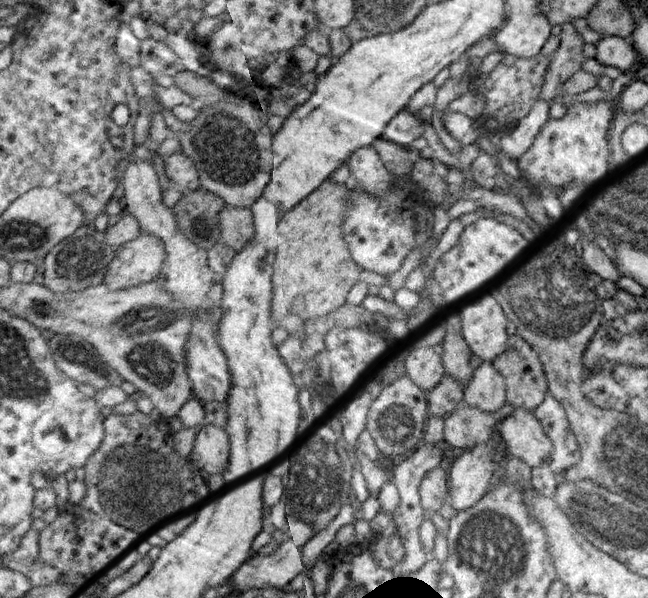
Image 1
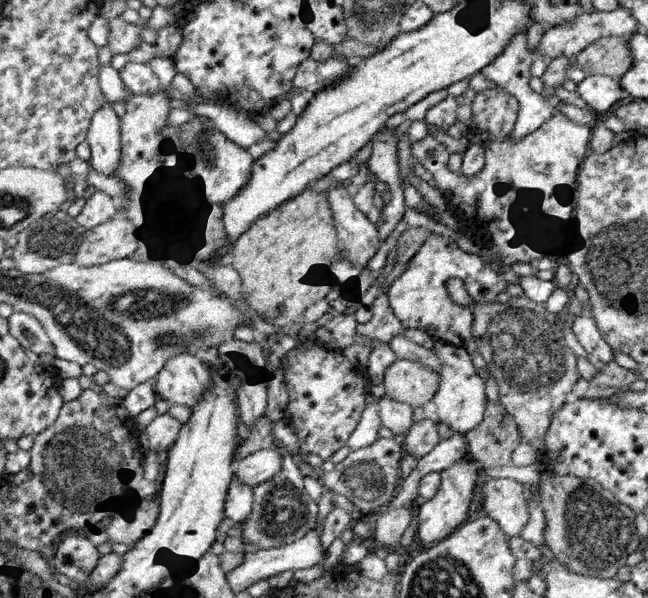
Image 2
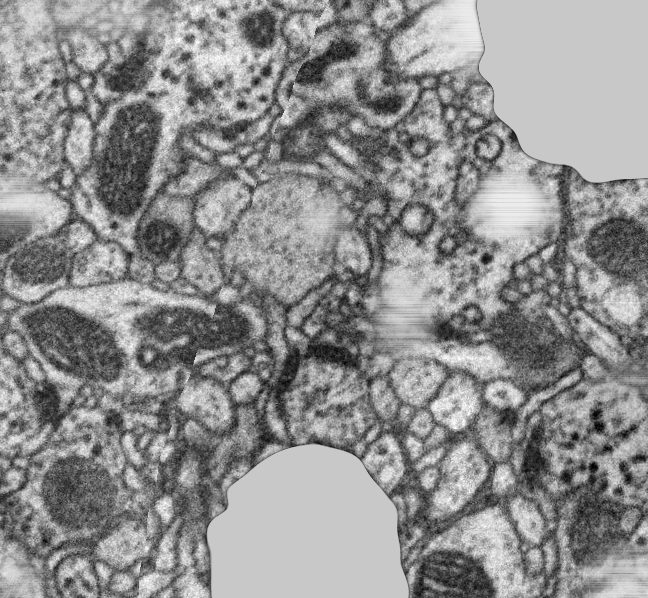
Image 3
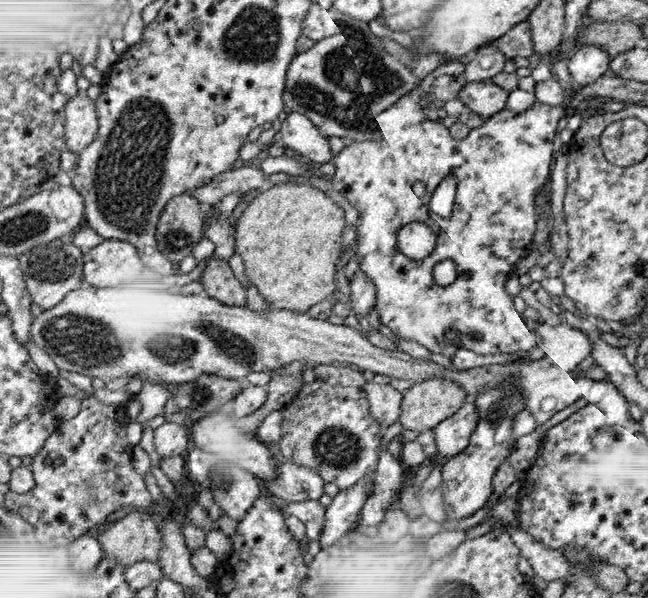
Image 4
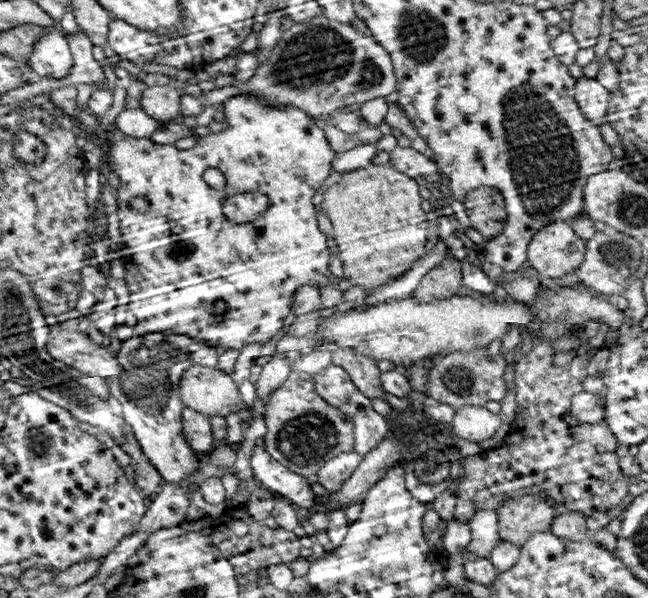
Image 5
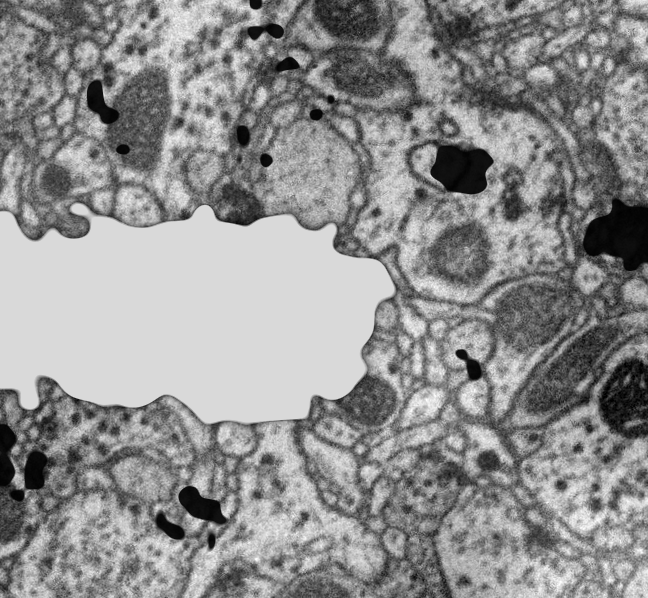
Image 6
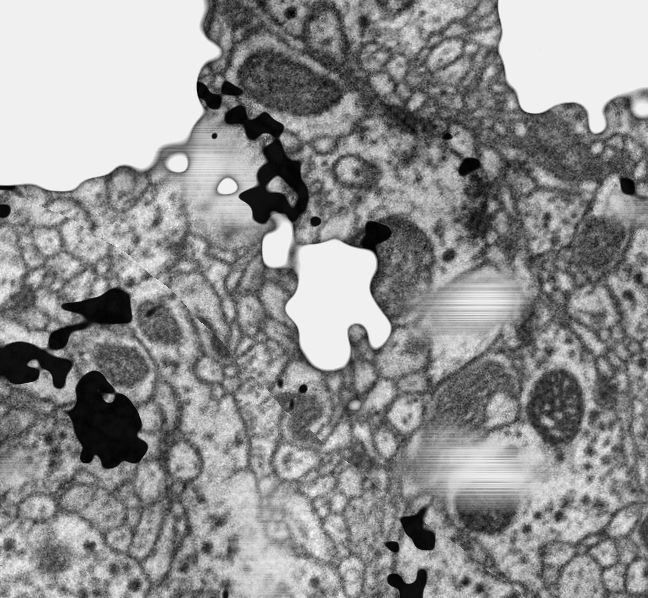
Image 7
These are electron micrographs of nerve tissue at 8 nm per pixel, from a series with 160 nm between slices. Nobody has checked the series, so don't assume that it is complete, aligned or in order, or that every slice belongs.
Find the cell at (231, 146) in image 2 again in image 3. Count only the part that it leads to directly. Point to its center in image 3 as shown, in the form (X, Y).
(217, 209)

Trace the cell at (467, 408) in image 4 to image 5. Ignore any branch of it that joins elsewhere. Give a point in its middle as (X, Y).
(196, 430)

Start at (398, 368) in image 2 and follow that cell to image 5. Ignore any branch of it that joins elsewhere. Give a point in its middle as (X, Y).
(207, 391)

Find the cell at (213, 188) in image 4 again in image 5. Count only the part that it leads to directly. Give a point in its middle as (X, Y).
(412, 164)

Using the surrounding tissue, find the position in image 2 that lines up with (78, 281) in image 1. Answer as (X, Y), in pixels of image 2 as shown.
(44, 261)

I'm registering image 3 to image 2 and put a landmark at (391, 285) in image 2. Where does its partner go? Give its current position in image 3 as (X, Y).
(387, 280)

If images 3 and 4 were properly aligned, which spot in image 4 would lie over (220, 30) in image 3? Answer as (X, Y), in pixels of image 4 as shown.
(232, 31)

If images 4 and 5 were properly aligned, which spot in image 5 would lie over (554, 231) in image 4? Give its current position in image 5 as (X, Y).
(95, 241)

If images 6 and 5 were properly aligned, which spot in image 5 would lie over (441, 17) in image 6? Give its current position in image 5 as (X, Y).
(237, 59)

